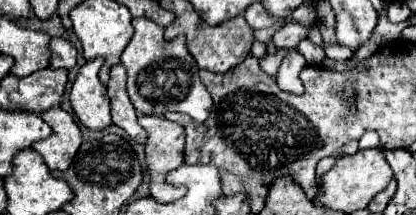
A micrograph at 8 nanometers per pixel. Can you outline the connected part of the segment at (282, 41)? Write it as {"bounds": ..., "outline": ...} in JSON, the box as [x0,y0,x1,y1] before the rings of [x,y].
{"bounds":[271,21,309,49],"outline":[[[289,21],[285,27],[281,27],[281,29],[273,35],[271,43],[273,43],[277,49],[291,49],[291,47],[297,47],[297,43],[299,43],[301,39],[305,39],[307,33],[309,33],[309,27],[303,27],[303,25],[299,25],[299,23]]]}

